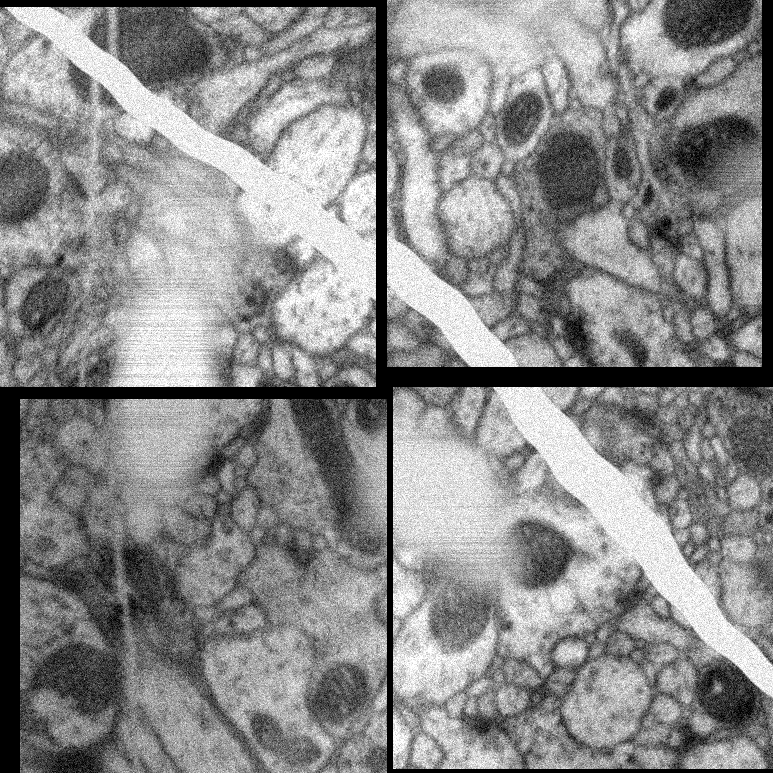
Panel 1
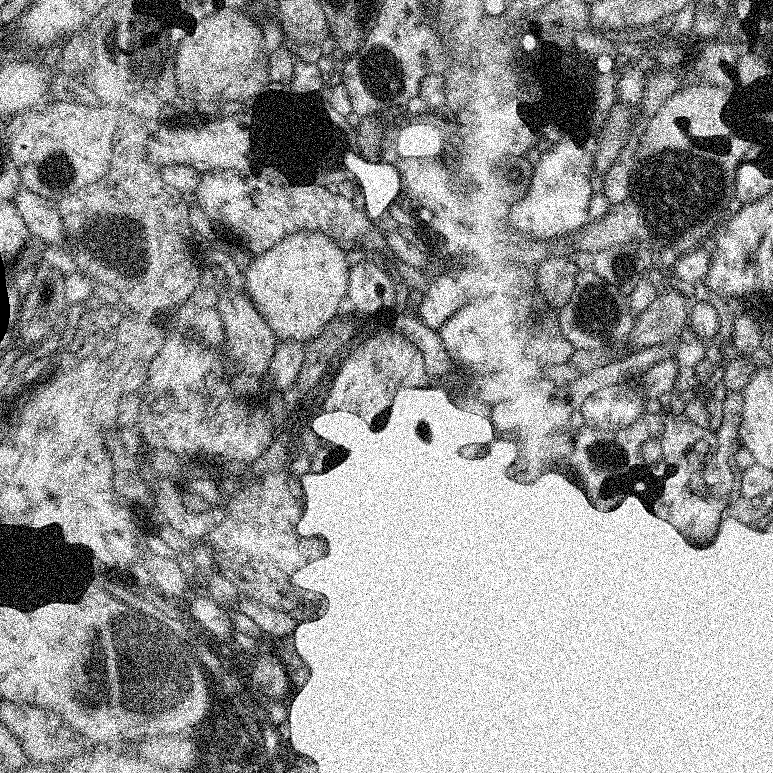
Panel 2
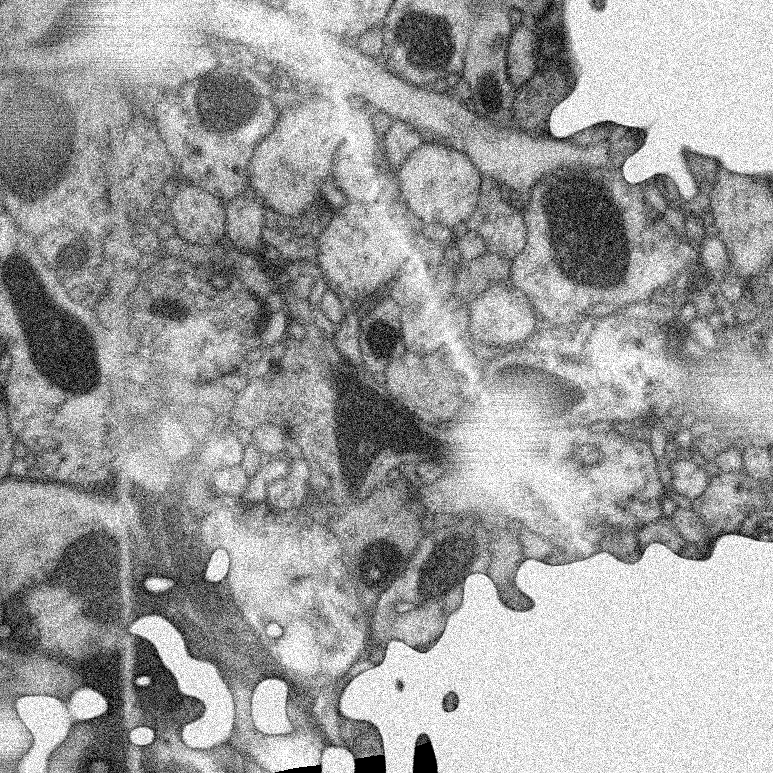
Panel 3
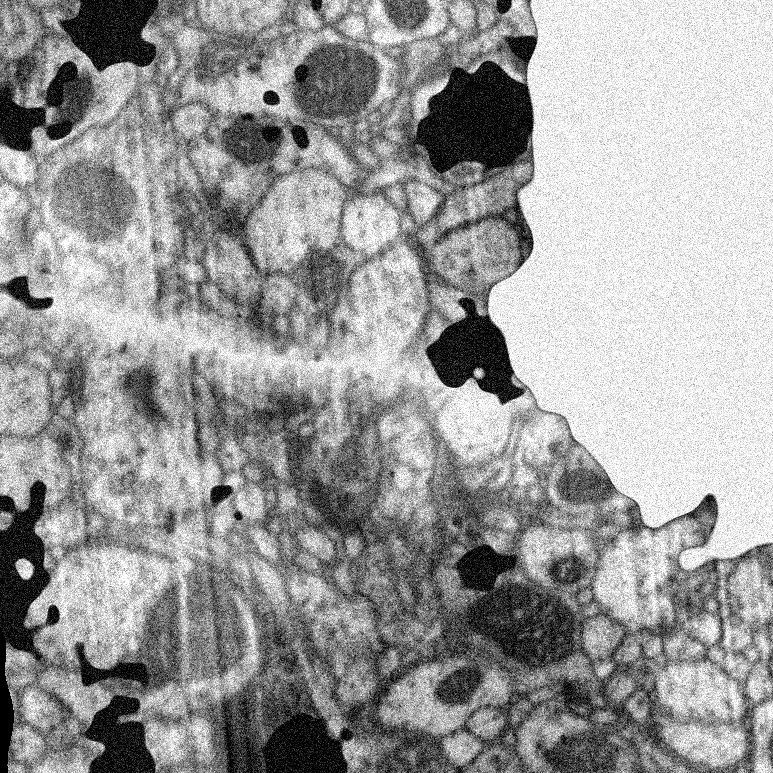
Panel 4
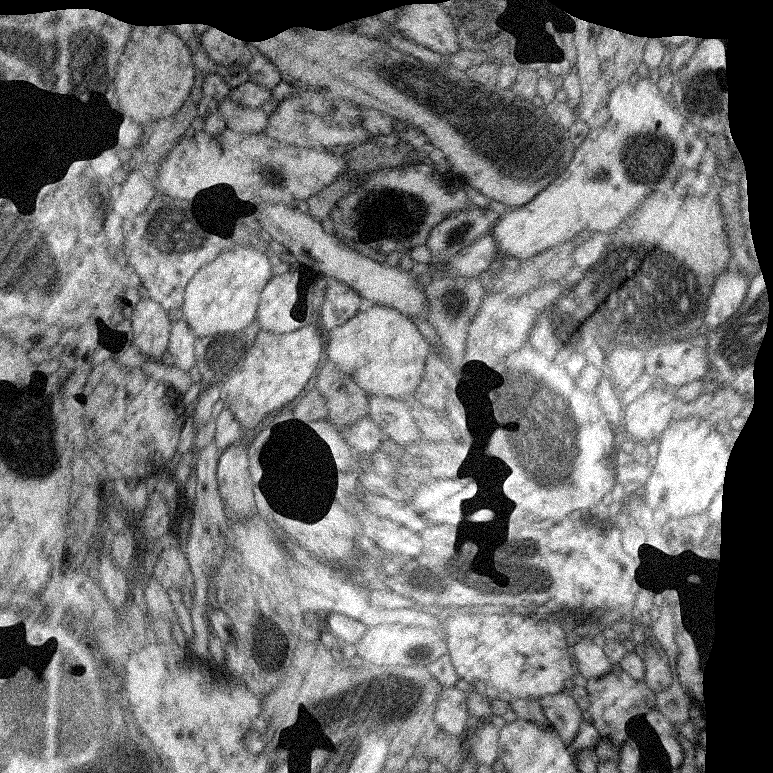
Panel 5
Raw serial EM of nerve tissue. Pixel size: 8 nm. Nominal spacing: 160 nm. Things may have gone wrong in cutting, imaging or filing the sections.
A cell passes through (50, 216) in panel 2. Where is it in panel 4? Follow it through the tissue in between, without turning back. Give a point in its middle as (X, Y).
(16, 165)

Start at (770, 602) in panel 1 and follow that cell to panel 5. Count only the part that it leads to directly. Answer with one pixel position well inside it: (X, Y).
(619, 702)

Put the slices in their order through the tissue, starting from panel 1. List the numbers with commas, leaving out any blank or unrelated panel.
1, 3, 5, 4, 2

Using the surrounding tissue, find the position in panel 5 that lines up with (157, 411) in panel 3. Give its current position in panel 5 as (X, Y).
(88, 512)

